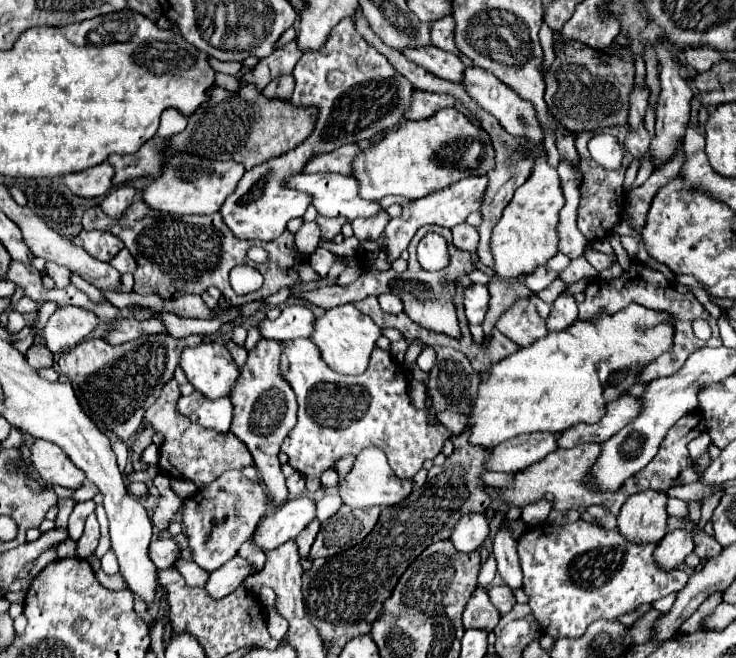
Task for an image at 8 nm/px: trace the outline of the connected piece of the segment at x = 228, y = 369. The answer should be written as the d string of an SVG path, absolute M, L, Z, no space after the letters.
M216 341L200 343L198 347L182 351L180 367L184 369L188 381L208 399L230 397L240 377L240 369L230 351Z

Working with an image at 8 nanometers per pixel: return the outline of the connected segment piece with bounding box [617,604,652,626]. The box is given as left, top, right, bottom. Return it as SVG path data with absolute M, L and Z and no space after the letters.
M644 604L638 607L636 611L632 613L628 613L626 615L622 615L622 617L619 617L617 619L618 622L624 624L624 625L632 625L639 617L641 617L646 611L650 611L652 609L652 604Z

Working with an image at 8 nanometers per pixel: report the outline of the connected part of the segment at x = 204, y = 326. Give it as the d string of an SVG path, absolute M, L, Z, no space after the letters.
M234 307L234 311L230 311L228 315L224 317L218 317L218 319L212 319L212 321L204 321L204 319L186 319L186 317L180 317L180 315L174 315L174 313L162 313L162 323L166 325L166 329L170 331L170 335L174 335L176 339L182 339L182 337L188 337L188 335L212 335L220 329L222 323L230 321L238 317L238 309Z

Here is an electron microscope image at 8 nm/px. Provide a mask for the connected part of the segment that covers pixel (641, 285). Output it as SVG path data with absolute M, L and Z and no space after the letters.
M632 259L632 261L634 261L634 263L630 265L630 269L624 271L624 273L622 273L620 277L616 277L616 279L608 279L608 281L606 281L606 279L600 279L600 277L590 279L588 289L586 289L586 299L584 299L584 303L580 303L580 315L578 315L578 317L580 317L580 319L590 319L592 315L596 315L596 313L602 311L602 309L606 309L608 313L616 313L616 311L620 311L622 307L626 307L630 301L642 303L644 307L650 307L650 309L672 311L672 315L674 315L674 319L676 319L674 347L672 347L670 353L660 355L658 359L654 359L654 363L650 363L650 367L645 367L640 371L640 382L649 383L653 379L668 377L679 371L689 355L702 347L700 345L705 344L705 342L699 340L696 335L694 335L694 331L692 331L692 321L694 321L694 319L700 317L700 319L706 319L706 321L710 323L710 327L712 327L712 337L710 337L708 345L718 347L718 345L720 345L720 333L718 333L716 319L710 317L709 312L704 309L704 305L702 305L694 295L690 295L690 293L686 293L686 295L678 293L678 291L668 283L668 279L666 279L660 271L652 269L650 265L644 265L644 263L638 261L638 259Z

